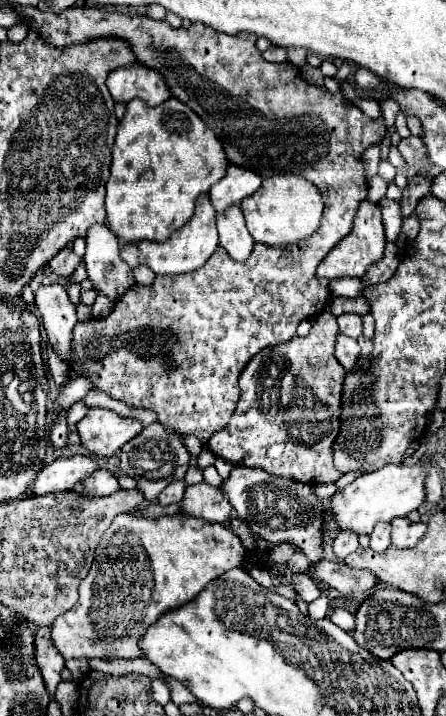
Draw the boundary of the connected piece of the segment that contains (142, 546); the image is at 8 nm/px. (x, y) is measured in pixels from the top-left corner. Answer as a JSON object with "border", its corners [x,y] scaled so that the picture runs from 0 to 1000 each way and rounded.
{"border":[[[267,718],[235,740],[209,791],[177,816],[177,841],[119,869],[119,897],[146,922],[155,919],[316,919],[312,894],[361,858],[437,835],[473,810],[536,792],[552,777],[540,754],[491,729],[455,729],[428,718],[325,723]]]}

